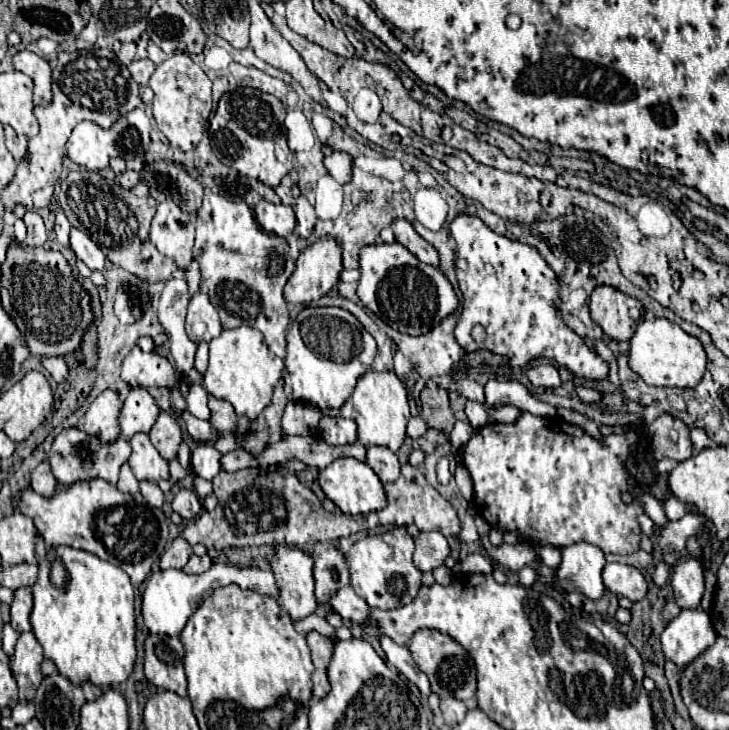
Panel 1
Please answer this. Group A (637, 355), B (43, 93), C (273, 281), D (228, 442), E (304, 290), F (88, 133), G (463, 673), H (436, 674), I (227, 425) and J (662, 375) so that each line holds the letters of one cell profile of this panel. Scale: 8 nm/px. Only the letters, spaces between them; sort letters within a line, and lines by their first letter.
A J
B
C
D
E
F
G H
I

